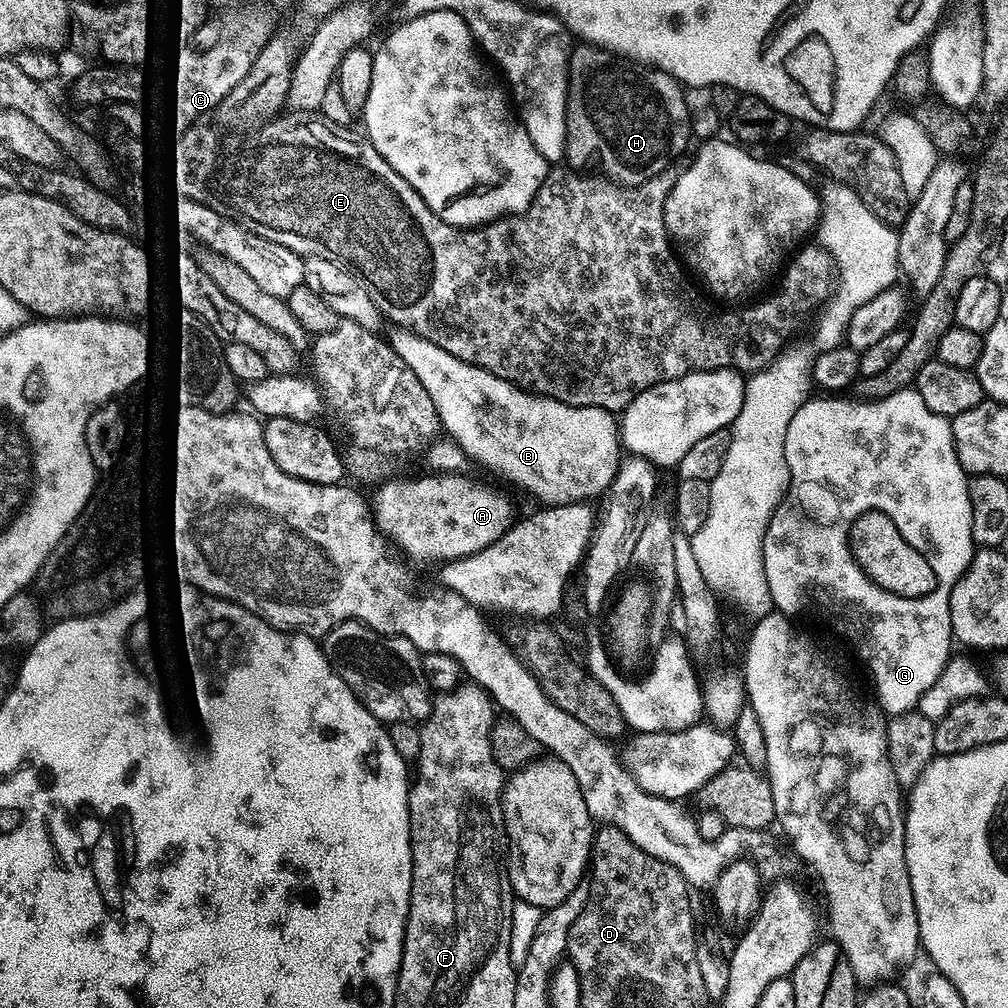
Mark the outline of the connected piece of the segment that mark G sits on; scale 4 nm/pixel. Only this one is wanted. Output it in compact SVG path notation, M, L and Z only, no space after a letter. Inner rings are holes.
M915 387L903 388L894 394L890 394L881 400L836 400L840 398L828 398L832 400L816 400L809 398L790 418L790 426L786 426L786 466L790 470L790 482L788 492L784 495L782 503L776 507L770 518L770 526L764 535L764 569L766 570L766 582L770 586L770 594L775 611L785 614L796 614L799 608L808 608L812 603L821 604L832 616L837 616L836 628L849 640L856 644L856 652L864 659L866 667L872 671L872 680L876 683L876 696L881 709L889 717L897 716L902 712L909 712L919 705L922 694L934 684L938 674L948 665L950 653L948 650L954 645L952 623L950 622L950 594L958 582L958 578L964 573L966 566L972 561L974 545L972 543L972 511L970 510L970 494L968 493L969 473L960 465L960 459L956 453L956 443L952 437L952 422L949 417L942 414L934 414L926 402L922 402L922 394L918 394ZM863 512L884 512L892 519L894 526L898 526L898 534L930 562L930 570L934 570L936 585L930 594L918 598L899 599L889 593L880 591L877 584L872 583L869 576L860 569L853 552L848 548L848 531L854 522L854 518Z

